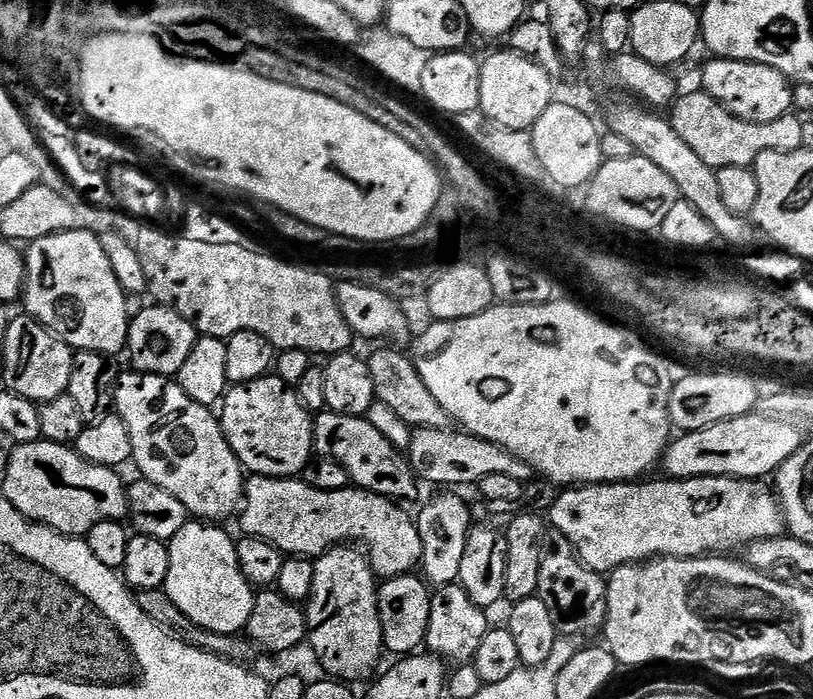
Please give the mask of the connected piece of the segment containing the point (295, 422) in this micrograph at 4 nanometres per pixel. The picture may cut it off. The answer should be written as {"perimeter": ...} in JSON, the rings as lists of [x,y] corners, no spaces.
{"perimeter":[[[274,374],[263,376],[254,382],[231,385],[224,394],[222,407],[218,412],[218,419],[221,428],[224,429],[226,442],[230,442],[234,454],[249,473],[257,476],[296,478],[303,473],[304,467],[313,459],[313,413],[304,407],[299,395],[289,388],[286,382],[282,382],[282,378],[278,378]]]}

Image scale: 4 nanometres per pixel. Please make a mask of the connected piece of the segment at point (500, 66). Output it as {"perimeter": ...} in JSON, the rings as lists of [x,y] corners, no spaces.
{"perimeter":[[[527,55],[492,56],[480,65],[482,78],[482,102],[480,112],[487,123],[505,128],[511,132],[528,132],[535,128],[546,114],[549,106],[554,103],[552,84],[554,78],[546,74]]]}

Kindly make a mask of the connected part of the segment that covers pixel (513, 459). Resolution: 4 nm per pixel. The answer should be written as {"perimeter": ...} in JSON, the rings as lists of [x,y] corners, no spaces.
{"perimeter":[[[418,428],[412,432],[406,455],[412,465],[412,471],[421,481],[428,484],[472,484],[479,486],[490,474],[506,474],[518,478],[521,482],[533,479],[534,473],[529,464],[522,462],[514,454],[502,450],[494,442],[470,435],[463,430],[430,430]]]}

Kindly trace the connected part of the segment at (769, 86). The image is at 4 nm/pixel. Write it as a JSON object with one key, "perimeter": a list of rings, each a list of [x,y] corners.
{"perimeter":[[[712,58],[709,61],[704,68],[702,91],[710,98],[714,98],[714,102],[730,110],[734,118],[742,118],[751,124],[769,124],[778,122],[778,118],[789,115],[793,111],[793,81],[783,76],[778,70],[774,70],[774,66],[719,58]]]}

